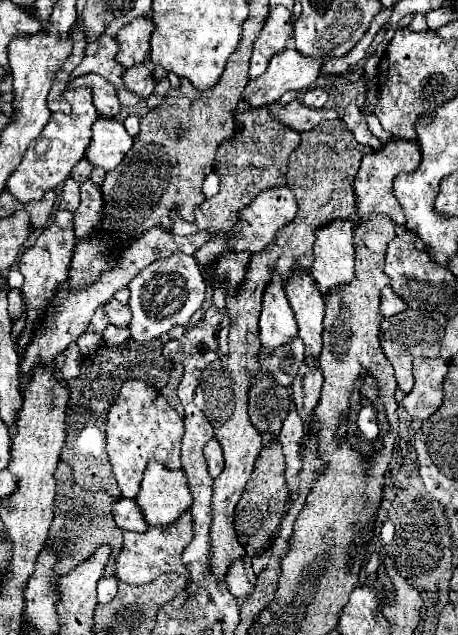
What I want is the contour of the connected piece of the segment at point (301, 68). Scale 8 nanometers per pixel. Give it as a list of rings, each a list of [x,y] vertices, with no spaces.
[[[287,48],[279,56],[273,56],[265,74],[255,80],[249,80],[241,100],[251,108],[261,108],[265,104],[277,102],[289,90],[307,90],[313,88],[319,78],[319,68],[323,60],[307,60],[295,50]]]

